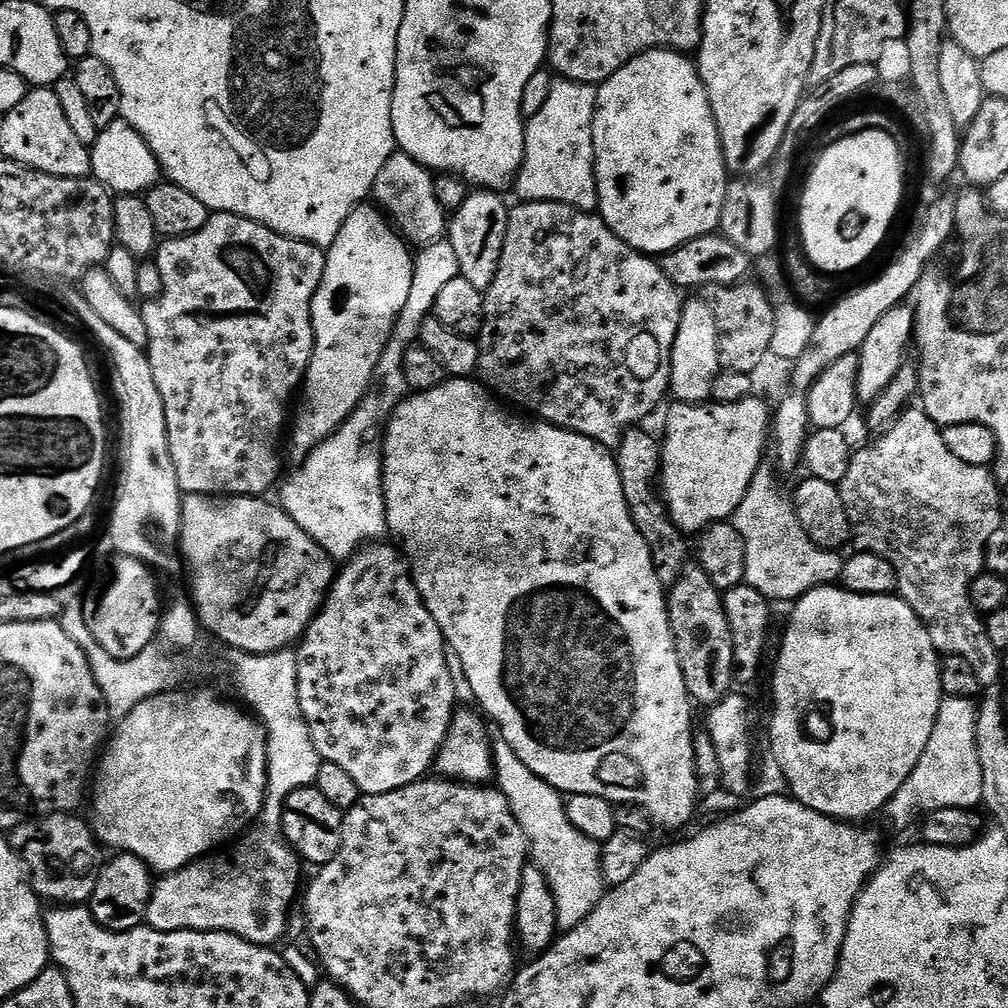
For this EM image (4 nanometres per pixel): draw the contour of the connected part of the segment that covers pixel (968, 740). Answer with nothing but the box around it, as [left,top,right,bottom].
[884,697,982,828]

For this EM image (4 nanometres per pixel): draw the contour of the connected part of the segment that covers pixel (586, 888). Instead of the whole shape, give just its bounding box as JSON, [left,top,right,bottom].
[492,738,606,933]

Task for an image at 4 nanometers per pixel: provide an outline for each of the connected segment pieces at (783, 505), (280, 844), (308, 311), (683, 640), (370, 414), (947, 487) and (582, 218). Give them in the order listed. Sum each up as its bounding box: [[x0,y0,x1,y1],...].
[[730,470,845,602],[147,826,302,946],[79,212,326,498],[666,566,735,705],[279,239,459,562],[838,406,1002,690],[478,202,682,450]]

